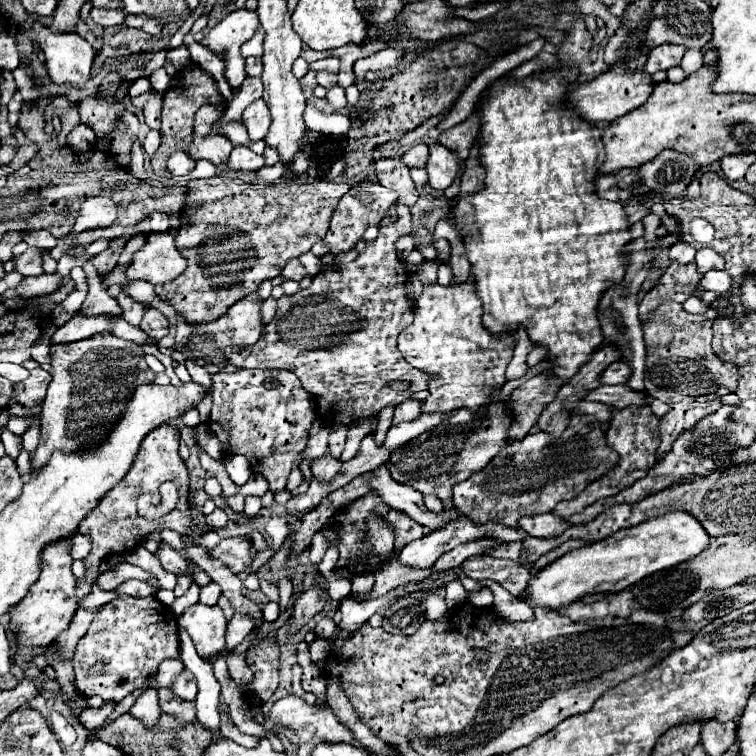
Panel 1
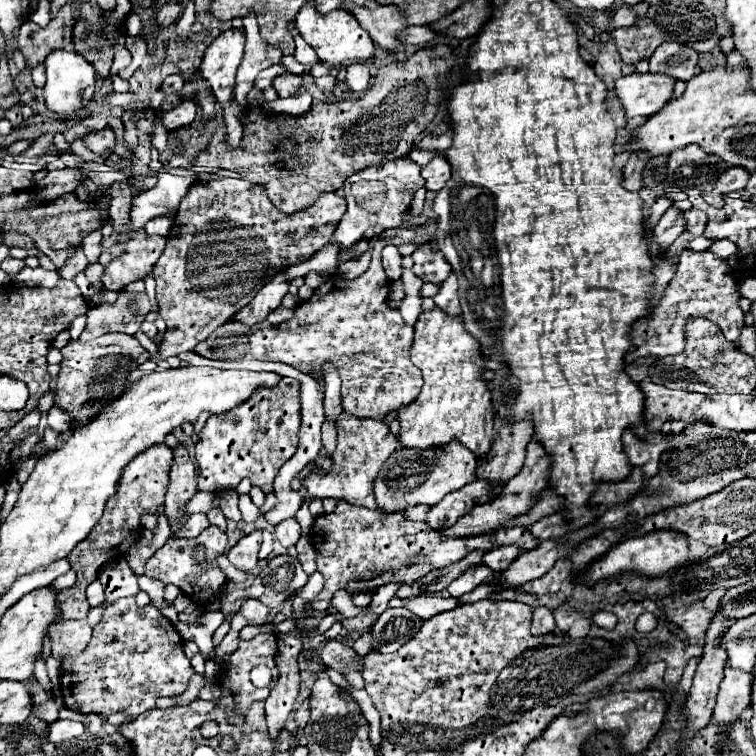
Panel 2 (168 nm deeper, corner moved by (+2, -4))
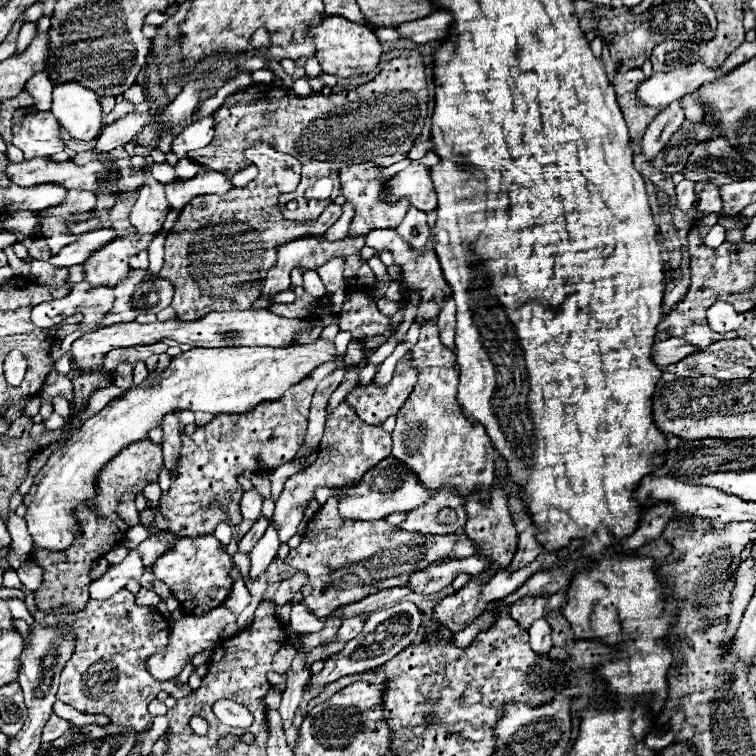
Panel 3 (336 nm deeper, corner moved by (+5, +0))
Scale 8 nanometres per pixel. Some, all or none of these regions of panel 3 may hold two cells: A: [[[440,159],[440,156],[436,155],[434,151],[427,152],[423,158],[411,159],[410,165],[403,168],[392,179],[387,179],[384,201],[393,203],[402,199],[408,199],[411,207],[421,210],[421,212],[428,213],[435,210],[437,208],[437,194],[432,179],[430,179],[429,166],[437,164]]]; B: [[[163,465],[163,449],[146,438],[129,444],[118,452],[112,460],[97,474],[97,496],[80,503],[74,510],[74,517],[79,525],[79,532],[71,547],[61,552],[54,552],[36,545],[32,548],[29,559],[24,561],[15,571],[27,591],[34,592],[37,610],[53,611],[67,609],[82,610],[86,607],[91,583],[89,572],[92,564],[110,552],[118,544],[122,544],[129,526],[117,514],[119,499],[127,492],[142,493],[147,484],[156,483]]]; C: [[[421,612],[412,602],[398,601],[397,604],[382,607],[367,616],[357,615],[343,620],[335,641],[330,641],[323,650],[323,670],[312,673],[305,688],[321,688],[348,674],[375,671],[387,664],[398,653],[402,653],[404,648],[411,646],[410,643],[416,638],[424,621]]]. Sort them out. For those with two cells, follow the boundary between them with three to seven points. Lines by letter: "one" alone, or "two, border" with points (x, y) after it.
A: one
B: two, border (29, 559), (42, 571), (41, 586), (34, 592)
C: two, border (366, 616), (362, 629), (342, 649), (324, 661)

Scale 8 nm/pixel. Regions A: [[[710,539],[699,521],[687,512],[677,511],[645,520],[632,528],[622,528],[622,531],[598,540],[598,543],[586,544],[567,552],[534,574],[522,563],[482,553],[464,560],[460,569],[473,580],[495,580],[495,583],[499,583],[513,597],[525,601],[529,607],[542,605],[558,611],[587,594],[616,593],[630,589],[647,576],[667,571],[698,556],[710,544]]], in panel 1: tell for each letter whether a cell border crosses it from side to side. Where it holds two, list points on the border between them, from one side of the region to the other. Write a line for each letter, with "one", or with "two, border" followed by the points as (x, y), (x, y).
A: two, border (533, 574), (527, 584), (523, 599)

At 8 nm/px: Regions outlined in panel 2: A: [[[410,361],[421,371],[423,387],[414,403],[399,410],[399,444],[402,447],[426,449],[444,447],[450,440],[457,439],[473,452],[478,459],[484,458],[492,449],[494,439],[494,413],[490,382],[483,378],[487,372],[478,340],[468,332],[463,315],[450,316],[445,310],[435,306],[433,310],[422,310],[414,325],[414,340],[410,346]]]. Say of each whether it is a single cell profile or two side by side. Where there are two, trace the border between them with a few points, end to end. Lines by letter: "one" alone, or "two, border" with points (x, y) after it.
A: one

